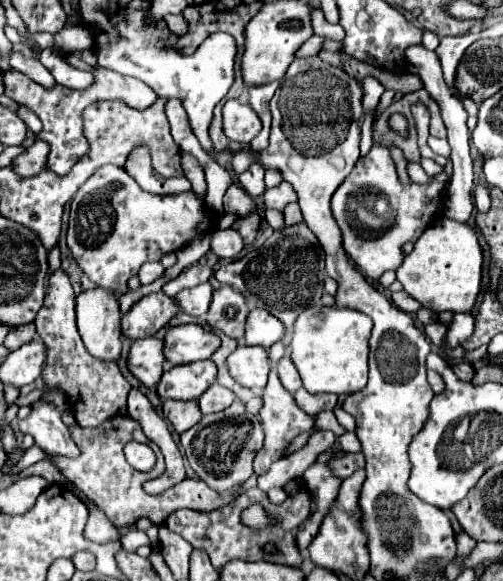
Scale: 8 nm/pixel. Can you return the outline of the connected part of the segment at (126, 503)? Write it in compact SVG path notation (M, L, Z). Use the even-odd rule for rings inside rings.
M115 415L115 417L111 417L105 423L101 423L95 429L77 427L75 429L75 441L77 441L77 447L81 449L81 455L79 457L75 457L75 459L73 457L51 457L51 461L61 471L61 475L67 477L77 489L81 489L95 505L99 505L105 511L105 515L109 517L109 521L113 525L117 525L117 527L133 525L139 517L147 517L147 519L151 519L153 523L159 525L159 523L163 523L169 517L169 513L177 511L177 509L183 509L183 507L209 513L213 509L223 507L225 503L231 503L233 499L237 499L241 495L243 483L237 485L237 487L233 487L229 493L217 493L215 489L209 489L209 485L205 485L205 481L201 481L201 479L189 479L189 477L185 477L181 483L173 485L171 487L171 493L147 495L141 485L145 481L149 481L149 479L155 479L155 477L163 475L165 461L163 461L161 449L151 439L147 439L143 435L139 423L133 421L131 417ZM129 441L145 443L145 445L149 445L155 451L157 465L153 467L153 471L139 473L139 471L135 471L127 463L125 453L123 453L123 447Z

